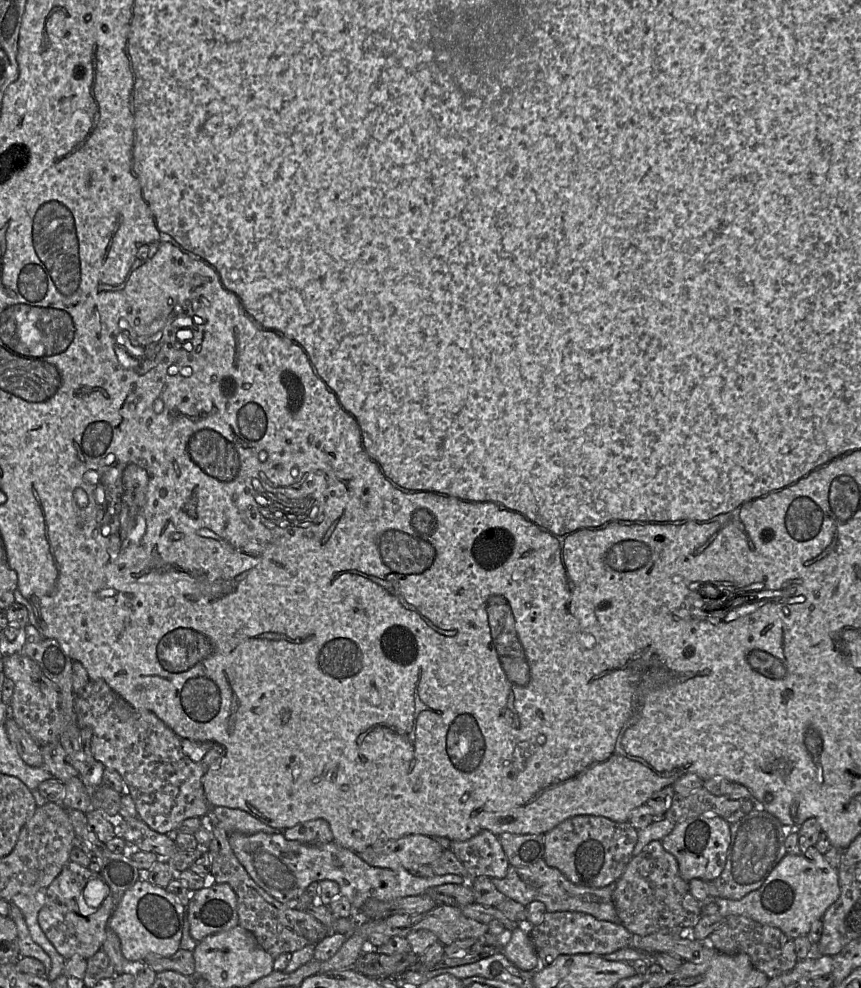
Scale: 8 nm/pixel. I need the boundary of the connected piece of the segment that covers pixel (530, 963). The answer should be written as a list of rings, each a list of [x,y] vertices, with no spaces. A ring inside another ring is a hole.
[[[518,925],[512,930],[510,941],[502,952],[512,964],[521,970],[536,971],[540,968],[540,960],[531,942],[526,925]]]

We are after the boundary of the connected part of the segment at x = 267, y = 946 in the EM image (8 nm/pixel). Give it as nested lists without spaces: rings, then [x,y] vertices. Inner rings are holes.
[[[212,817],[209,829],[212,838],[207,853],[211,860],[211,880],[231,886],[237,896],[239,925],[250,931],[267,953],[276,959],[280,954],[292,954],[308,945],[315,945],[329,934],[329,928],[313,916],[279,902],[257,885],[235,856],[228,841],[228,833]]]

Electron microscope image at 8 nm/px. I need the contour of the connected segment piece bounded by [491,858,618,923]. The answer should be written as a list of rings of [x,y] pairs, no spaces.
[[[544,859],[529,866],[509,866],[504,878],[491,878],[496,889],[506,898],[527,906],[532,901],[540,901],[547,912],[575,911],[592,915],[598,920],[618,923],[617,912],[612,900],[614,885],[601,888],[581,886],[572,883],[558,869],[548,866]]]

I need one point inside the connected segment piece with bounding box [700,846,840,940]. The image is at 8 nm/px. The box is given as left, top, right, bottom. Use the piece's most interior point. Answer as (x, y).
(798, 892)

